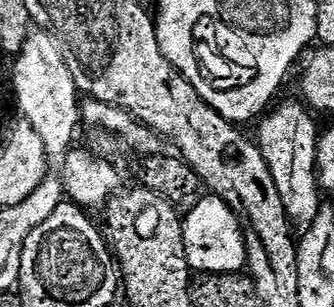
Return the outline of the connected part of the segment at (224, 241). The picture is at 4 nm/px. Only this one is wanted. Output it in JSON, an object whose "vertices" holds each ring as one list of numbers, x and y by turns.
{"vertices":[[204,195,196,203,197,205,189,211,188,217,186,213,182,221,184,250,189,270,197,274,240,273,245,268,248,256,246,255,244,230,240,227,236,212,221,197]]}

